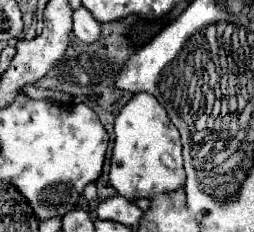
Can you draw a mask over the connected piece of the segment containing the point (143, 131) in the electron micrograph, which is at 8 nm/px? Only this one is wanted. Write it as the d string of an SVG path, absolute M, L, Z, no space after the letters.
M148 92L134 94L114 120L114 152L110 164L110 184L128 200L170 194L184 186L182 142L178 128L170 122L166 110Z

